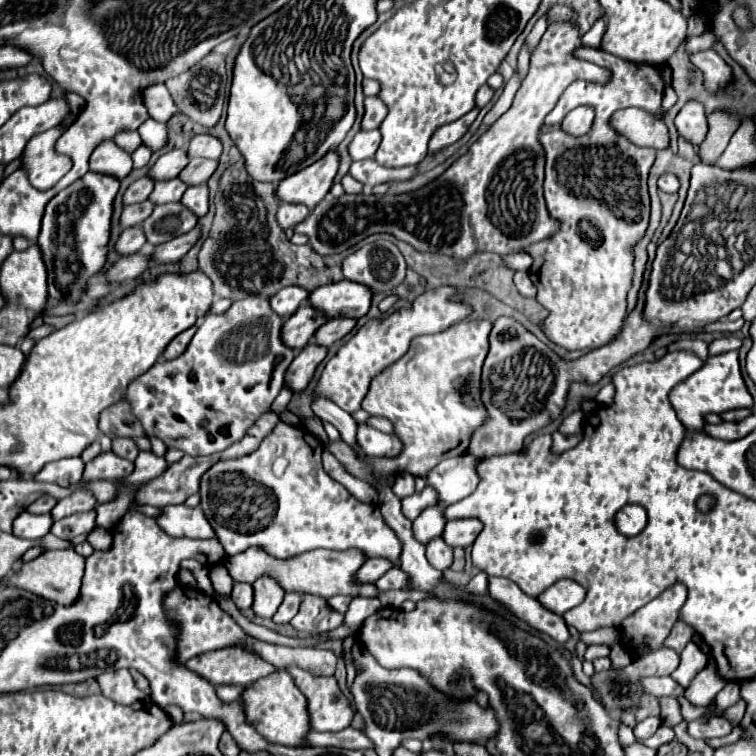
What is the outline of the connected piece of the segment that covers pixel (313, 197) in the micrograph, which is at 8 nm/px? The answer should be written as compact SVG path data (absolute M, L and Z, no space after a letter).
M329 151L329 155L317 161L317 165L311 165L309 169L303 169L301 173L295 173L293 177L281 181L275 191L277 199L283 203L307 205L309 209L313 209L329 193L337 167L339 157L335 151Z

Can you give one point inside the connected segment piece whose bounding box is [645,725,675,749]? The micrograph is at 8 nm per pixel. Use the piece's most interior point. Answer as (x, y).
(664, 734)

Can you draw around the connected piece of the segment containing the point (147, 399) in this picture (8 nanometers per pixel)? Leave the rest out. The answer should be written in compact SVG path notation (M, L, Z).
M265 297L235 301L229 311L221 315L209 313L181 357L157 361L129 383L123 399L133 405L133 413L137 413L145 429L145 437L157 437L167 449L179 449L191 457L213 455L241 441L253 421L257 421L263 411L269 411L271 401L283 389L283 375L295 357L295 351L285 347L279 339L281 323L283 319L271 311L269 299Z

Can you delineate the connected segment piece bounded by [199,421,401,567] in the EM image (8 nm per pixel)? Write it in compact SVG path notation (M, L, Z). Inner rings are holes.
M279 421L275 425L275 429L261 441L259 449L253 451L251 455L245 455L245 457L239 457L239 459L231 459L231 461L219 461L217 465L213 465L203 477L201 477L201 509L207 517L207 521L213 525L213 531L217 533L223 549L227 555L237 555L253 545L261 545L269 555L273 557L291 557L291 555L299 555L299 553L305 553L305 551L311 551L311 549L335 549L335 551L345 551L345 549L359 549L365 553L365 557L385 557L389 559L395 567L399 567L399 561L401 561L401 539L397 537L397 533L393 533L393 529L389 529L389 525L383 521L381 517L381 507L375 505L375 503L363 503L359 499L355 499L339 481L331 479L323 465L321 465L321 451L323 451L323 445L321 441L317 441L317 437L313 437L311 433L305 433L303 427L293 427L293 425L287 425L283 421Z

